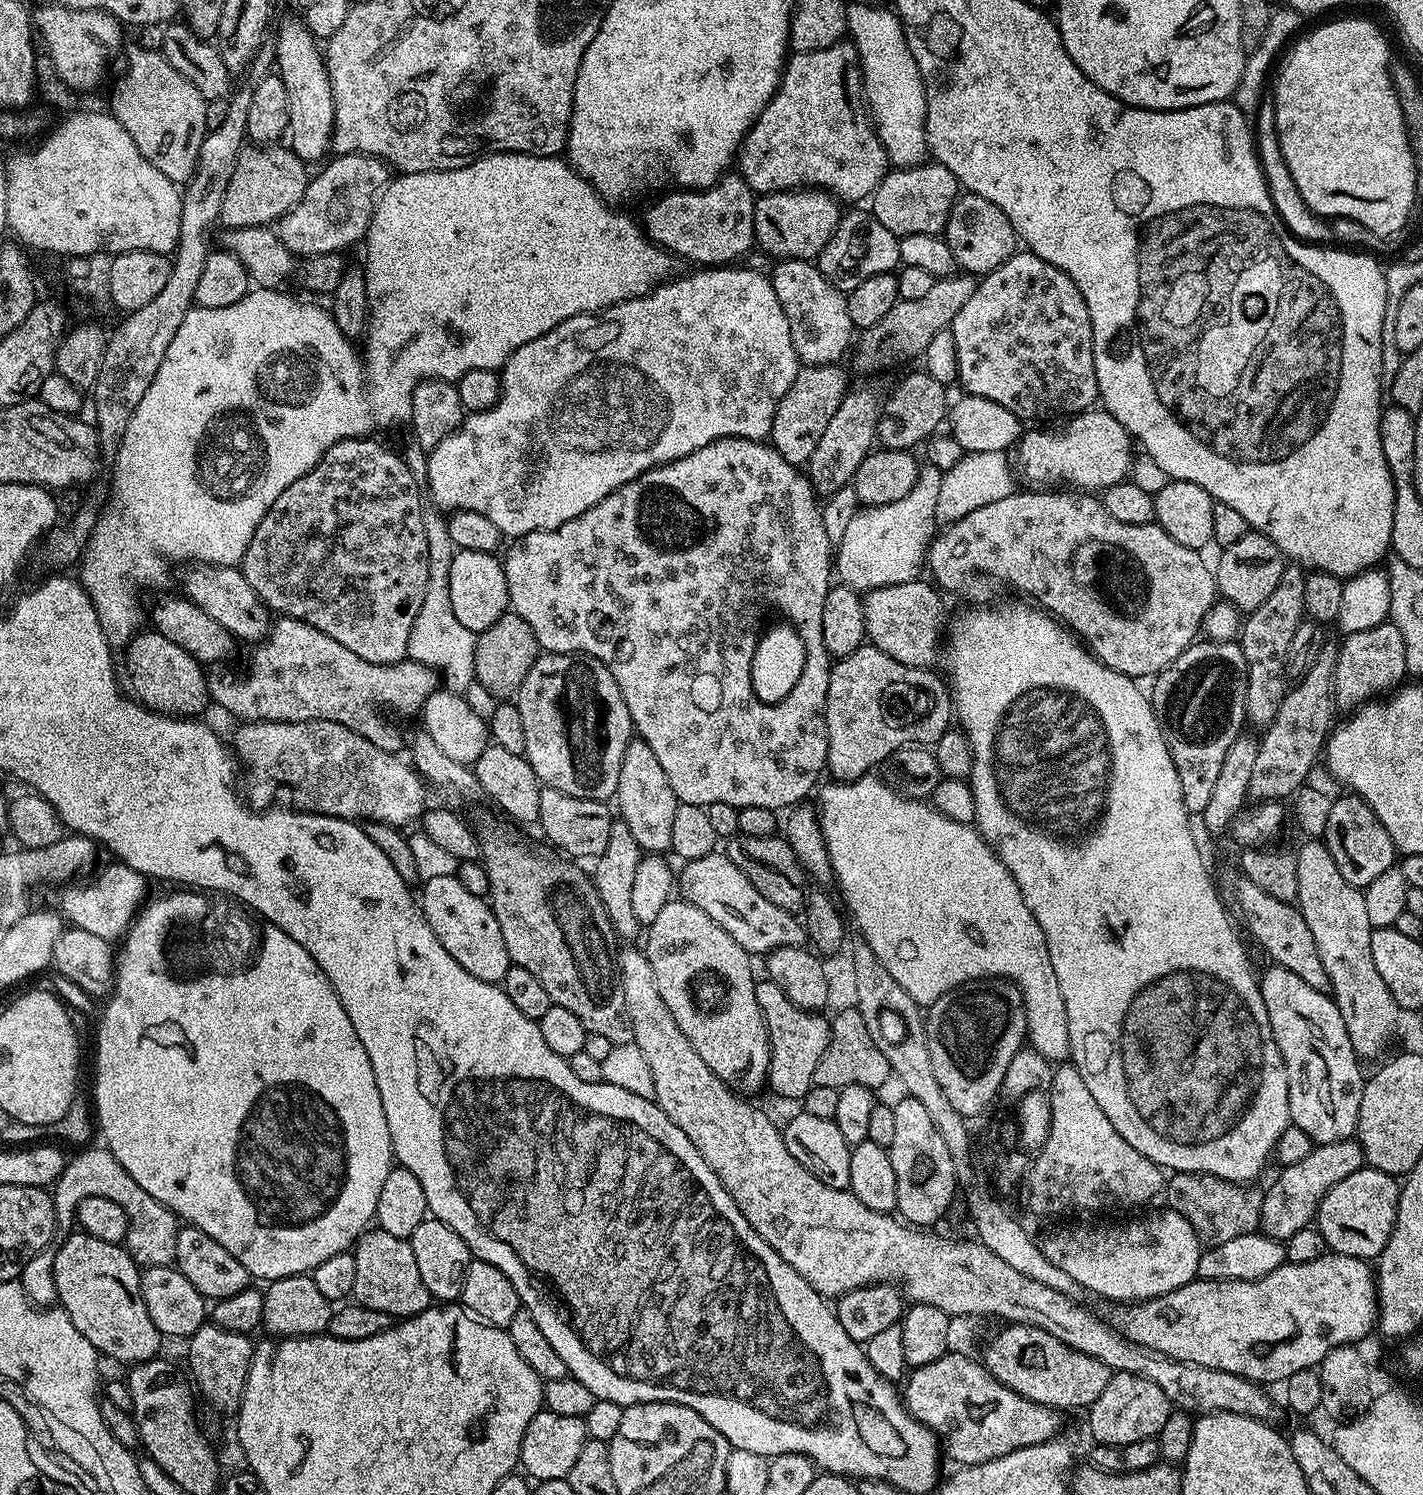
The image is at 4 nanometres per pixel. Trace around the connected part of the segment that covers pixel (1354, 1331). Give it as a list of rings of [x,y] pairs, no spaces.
[[[1332,1252],[1314,1262],[1286,1262],[1257,1280],[1197,1278],[1173,1292],[1113,1308],[1110,1323],[1130,1342],[1175,1360],[1210,1366],[1269,1386],[1287,1381],[1300,1370],[1315,1369],[1335,1347],[1355,1345],[1374,1332],[1378,1324],[1377,1273],[1367,1260]]]

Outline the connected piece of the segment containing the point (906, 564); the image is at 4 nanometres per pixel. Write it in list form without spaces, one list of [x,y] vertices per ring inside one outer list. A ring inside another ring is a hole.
[[[921,467],[912,488],[898,502],[877,508],[861,507],[854,514],[846,534],[842,534],[842,542],[834,548],[834,572],[839,583],[867,594],[875,588],[921,579],[928,546],[938,532],[941,475],[938,468]]]

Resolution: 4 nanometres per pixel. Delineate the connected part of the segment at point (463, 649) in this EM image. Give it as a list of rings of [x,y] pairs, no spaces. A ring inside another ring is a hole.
[[[425,507],[424,529],[428,551],[428,585],[426,598],[422,598],[422,610],[418,610],[418,618],[414,618],[414,630],[410,630],[408,659],[436,669],[437,673],[442,674],[442,684],[447,691],[464,694],[474,684],[477,633],[466,630],[466,626],[462,626],[462,621],[454,614],[454,606],[450,602],[450,562],[454,545],[445,517],[435,507]]]

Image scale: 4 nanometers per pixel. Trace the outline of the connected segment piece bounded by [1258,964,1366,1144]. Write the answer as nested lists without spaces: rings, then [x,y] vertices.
[[[1281,964],[1268,966],[1264,973],[1259,973],[1258,979],[1262,1002],[1266,1002],[1266,1014],[1270,1014],[1274,1042],[1278,1042],[1278,1050],[1286,1066],[1291,1123],[1312,1137],[1316,1144],[1353,1139],[1356,1135],[1358,1106],[1362,1102],[1366,1076],[1365,1073],[1360,1073],[1362,1060],[1350,1042],[1350,1034],[1346,1034],[1346,1022],[1338,1010],[1336,1001],[1329,993],[1314,990],[1314,986],[1302,982],[1298,974],[1286,970]]]

